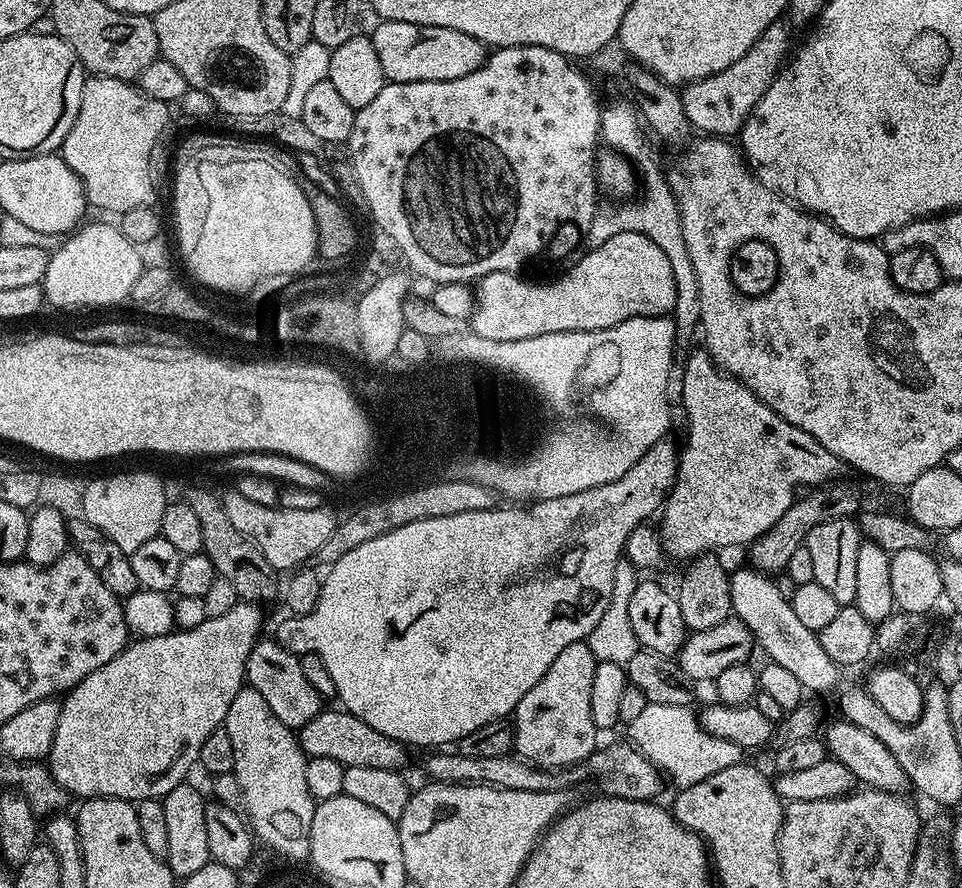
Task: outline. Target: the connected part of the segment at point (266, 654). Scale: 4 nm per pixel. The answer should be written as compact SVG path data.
M257 639L256 645L250 650L248 661L246 662L246 684L247 687L258 690L262 698L266 698L266 703L270 705L270 710L274 710L274 718L282 722L287 728L299 730L310 722L322 711L322 698L310 682L306 682L306 674L302 674L300 657L282 648L275 639Z

